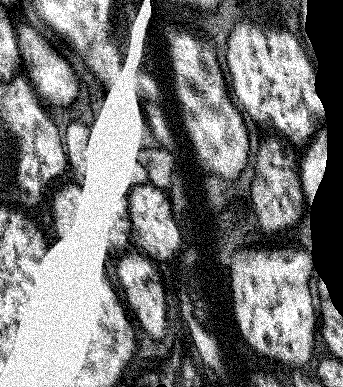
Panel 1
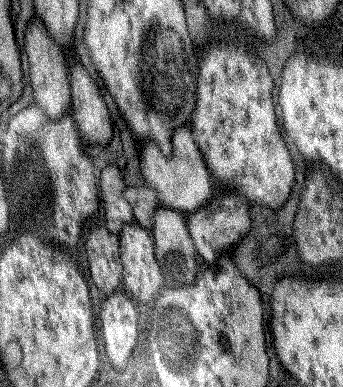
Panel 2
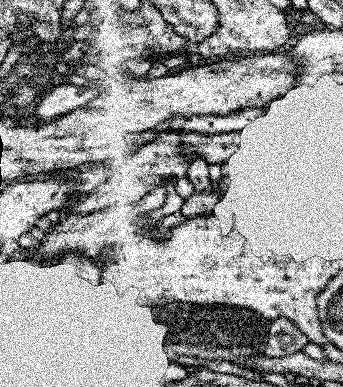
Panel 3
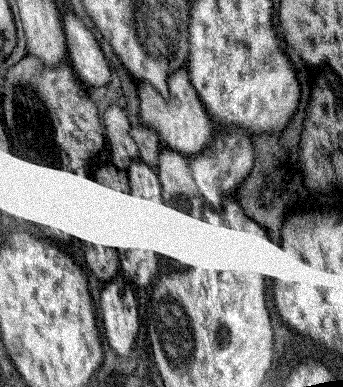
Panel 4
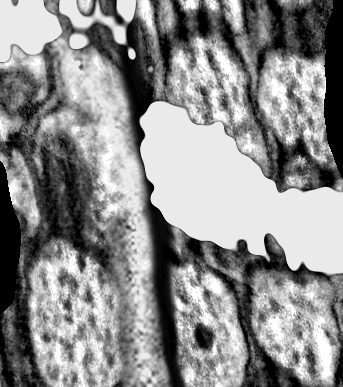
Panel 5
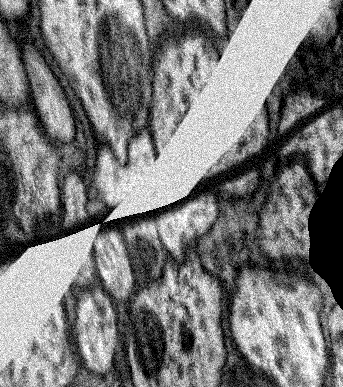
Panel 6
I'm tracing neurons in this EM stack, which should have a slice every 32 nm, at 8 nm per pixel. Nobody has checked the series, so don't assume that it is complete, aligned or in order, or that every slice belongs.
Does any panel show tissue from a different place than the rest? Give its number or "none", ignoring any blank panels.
3

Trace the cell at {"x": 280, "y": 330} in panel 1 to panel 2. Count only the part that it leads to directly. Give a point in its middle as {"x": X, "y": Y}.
{"x": 313, "y": 324}

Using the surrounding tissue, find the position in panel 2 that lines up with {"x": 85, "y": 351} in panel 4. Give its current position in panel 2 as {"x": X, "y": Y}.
{"x": 82, "y": 362}

